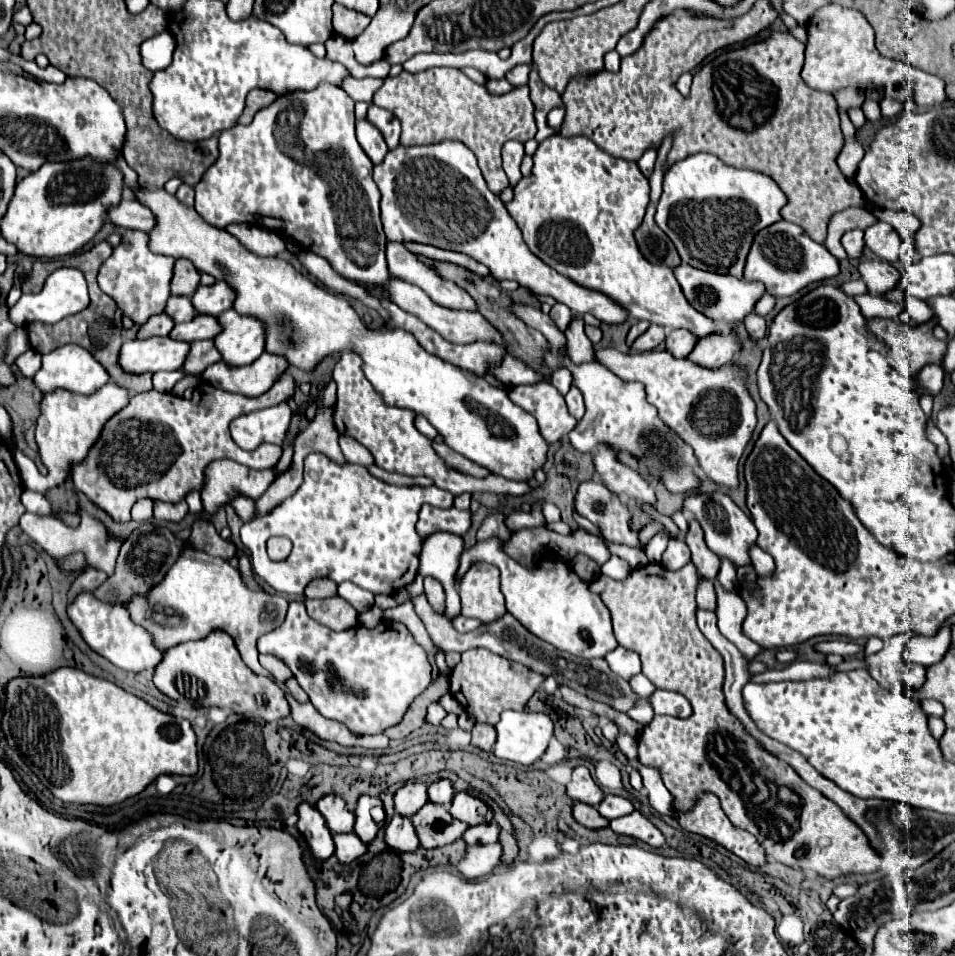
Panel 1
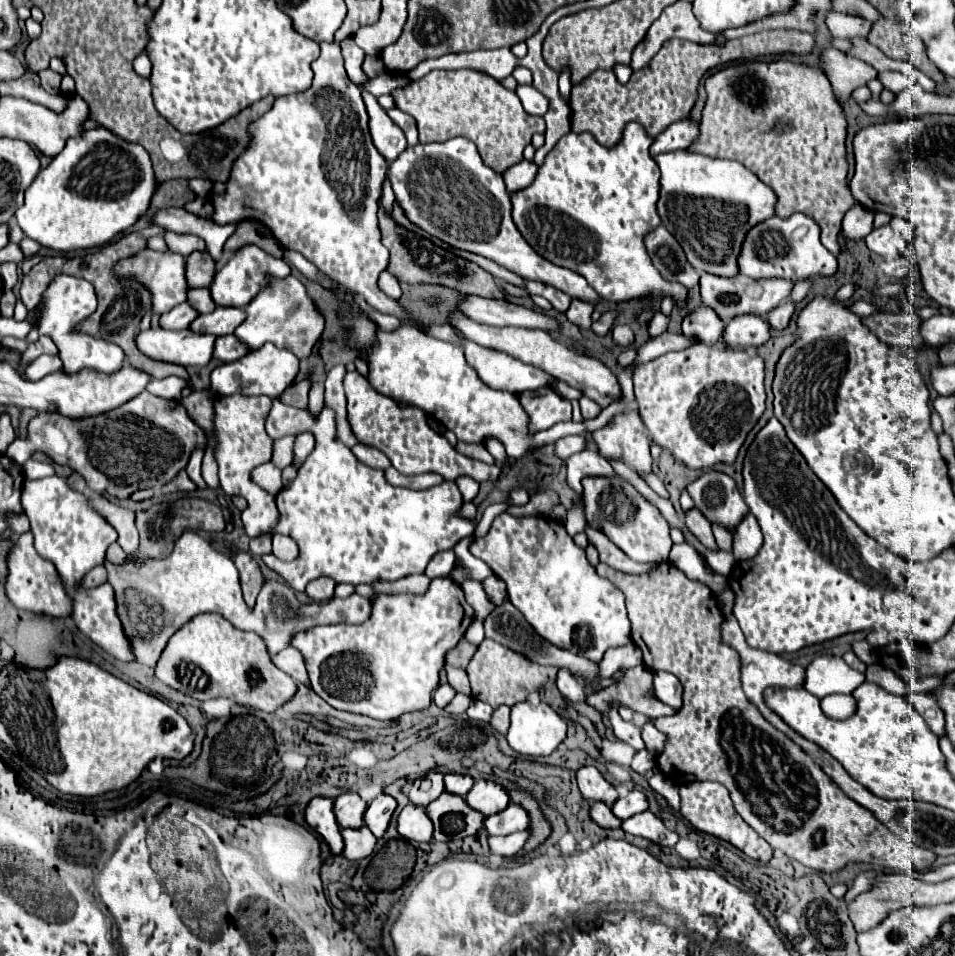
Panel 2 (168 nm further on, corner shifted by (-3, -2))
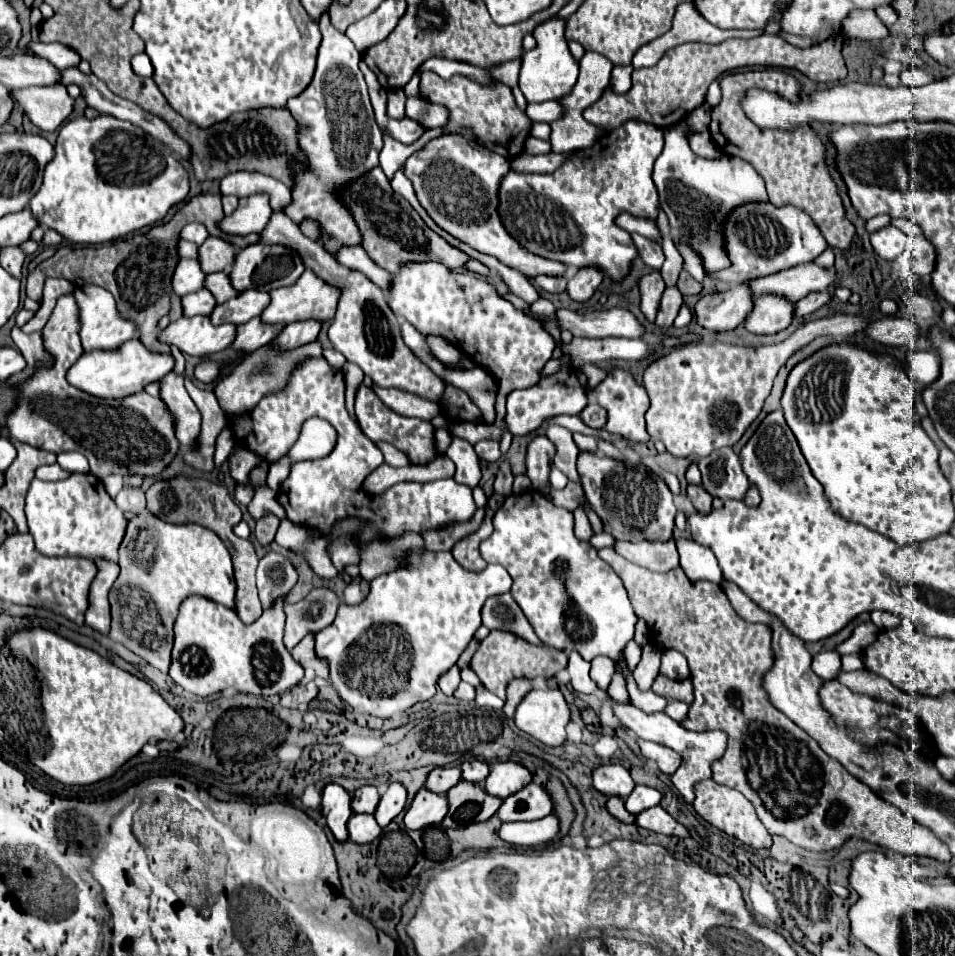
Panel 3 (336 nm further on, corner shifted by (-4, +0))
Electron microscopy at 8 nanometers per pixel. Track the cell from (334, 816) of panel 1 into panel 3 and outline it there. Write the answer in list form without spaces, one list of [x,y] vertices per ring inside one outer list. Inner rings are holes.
[[[363,786],[355,792],[353,796],[353,812],[367,812],[367,814],[373,814],[377,804],[379,804],[379,792],[375,786]]]

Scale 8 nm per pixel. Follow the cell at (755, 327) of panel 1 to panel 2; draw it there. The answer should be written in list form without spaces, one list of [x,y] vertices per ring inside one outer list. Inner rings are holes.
[[[784,300],[782,304],[778,304],[778,308],[774,308],[774,310],[766,316],[766,322],[770,324],[772,330],[784,330],[784,328],[788,326],[792,314],[794,314],[794,304],[788,302],[788,300]]]

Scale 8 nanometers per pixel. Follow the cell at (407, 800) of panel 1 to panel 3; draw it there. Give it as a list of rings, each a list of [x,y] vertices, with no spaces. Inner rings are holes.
[[[451,766],[451,768],[435,768],[429,778],[427,778],[427,788],[435,790],[437,794],[445,794],[447,790],[451,790],[457,782],[461,780],[461,768],[459,766]]]

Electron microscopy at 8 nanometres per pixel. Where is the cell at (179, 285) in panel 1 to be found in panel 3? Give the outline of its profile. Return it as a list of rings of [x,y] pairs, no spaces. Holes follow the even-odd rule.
[[[209,236],[207,242],[199,246],[199,262],[203,266],[203,272],[229,272],[235,260],[235,252],[235,244],[217,236]]]

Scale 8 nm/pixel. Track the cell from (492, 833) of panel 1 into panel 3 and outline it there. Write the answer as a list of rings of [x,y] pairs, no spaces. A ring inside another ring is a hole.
[[[531,782],[517,794],[507,796],[497,816],[501,818],[501,822],[511,822],[511,820],[517,822],[517,820],[539,820],[549,816],[551,812],[553,812],[551,794],[543,786]]]

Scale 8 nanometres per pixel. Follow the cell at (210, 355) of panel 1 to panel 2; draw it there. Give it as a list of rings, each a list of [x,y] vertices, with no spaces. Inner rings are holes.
[[[218,336],[214,342],[214,352],[212,356],[216,360],[222,362],[234,362],[238,358],[242,358],[244,354],[248,354],[248,348],[242,348],[242,344],[238,344],[238,340],[234,340],[234,336]]]

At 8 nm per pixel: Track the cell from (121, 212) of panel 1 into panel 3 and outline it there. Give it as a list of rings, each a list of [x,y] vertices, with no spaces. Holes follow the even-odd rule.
[[[259,192],[247,198],[239,200],[237,210],[231,216],[225,216],[221,220],[221,230],[229,234],[251,234],[251,232],[261,232],[263,226],[269,222],[271,216],[271,206],[269,206],[269,194]]]

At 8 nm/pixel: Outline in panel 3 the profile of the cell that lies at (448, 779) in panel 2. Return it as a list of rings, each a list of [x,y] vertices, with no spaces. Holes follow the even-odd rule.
[[[473,760],[473,762],[463,762],[461,764],[463,770],[463,780],[469,782],[483,782],[489,774],[489,764],[485,760]]]

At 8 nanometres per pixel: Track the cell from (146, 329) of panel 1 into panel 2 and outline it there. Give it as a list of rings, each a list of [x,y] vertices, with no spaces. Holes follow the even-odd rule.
[[[178,304],[176,308],[172,308],[170,312],[160,316],[160,328],[164,330],[184,330],[190,326],[190,322],[196,318],[194,308],[190,308],[190,304]]]

